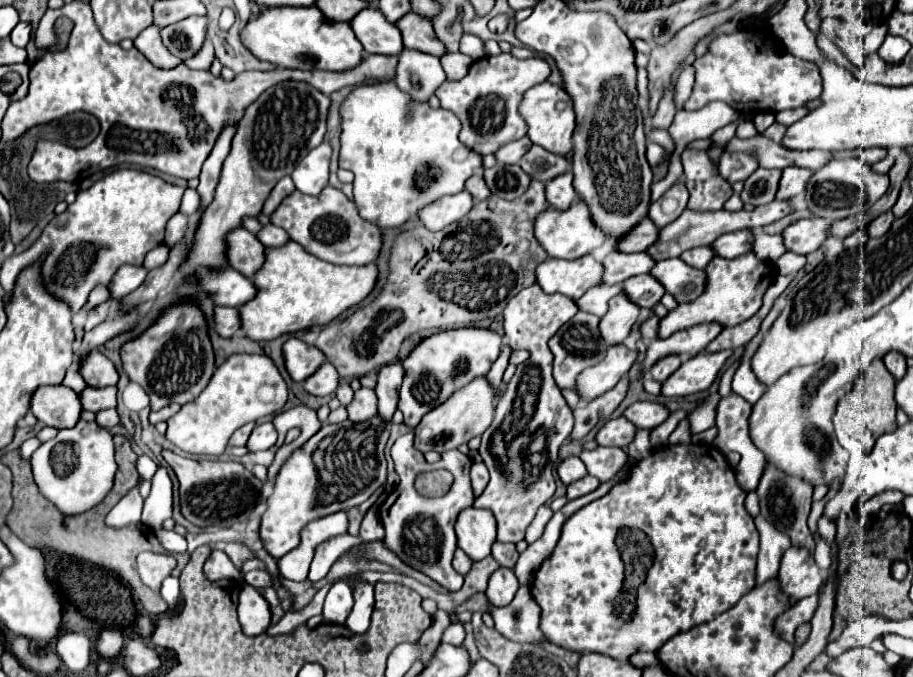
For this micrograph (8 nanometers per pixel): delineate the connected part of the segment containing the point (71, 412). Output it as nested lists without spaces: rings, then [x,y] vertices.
[[[39,386],[31,396],[31,414],[37,422],[53,428],[73,428],[81,414],[81,404],[71,388]]]

